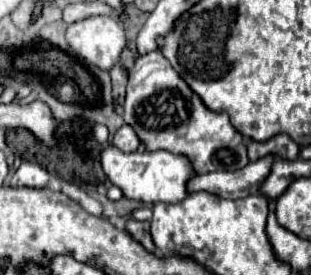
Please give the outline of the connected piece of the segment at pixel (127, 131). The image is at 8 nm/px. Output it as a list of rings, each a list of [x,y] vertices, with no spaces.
[[[123,124],[113,136],[113,144],[123,152],[135,152],[137,146],[141,144],[141,140],[139,140],[139,136],[133,132],[133,128],[129,124]]]

